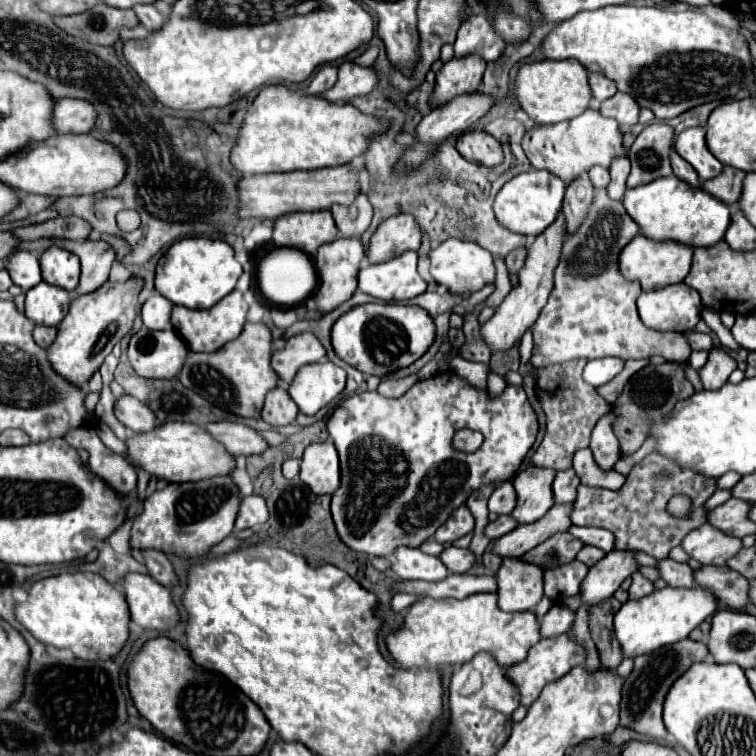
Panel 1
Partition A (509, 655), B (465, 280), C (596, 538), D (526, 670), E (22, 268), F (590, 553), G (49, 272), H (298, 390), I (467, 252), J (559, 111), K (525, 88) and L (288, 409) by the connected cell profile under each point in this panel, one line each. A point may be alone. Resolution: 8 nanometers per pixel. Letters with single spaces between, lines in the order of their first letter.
A
B I
C
D
E
F
G
H
J K
L

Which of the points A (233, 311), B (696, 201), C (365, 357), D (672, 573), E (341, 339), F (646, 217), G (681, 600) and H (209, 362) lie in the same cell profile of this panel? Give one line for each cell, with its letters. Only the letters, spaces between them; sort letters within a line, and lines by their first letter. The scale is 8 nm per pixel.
A
B F
C E
D
G
H

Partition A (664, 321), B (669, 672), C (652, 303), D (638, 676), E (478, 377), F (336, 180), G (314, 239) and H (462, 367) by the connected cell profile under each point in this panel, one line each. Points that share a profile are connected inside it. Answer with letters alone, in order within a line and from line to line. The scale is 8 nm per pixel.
A C
B D
E H
F
G

